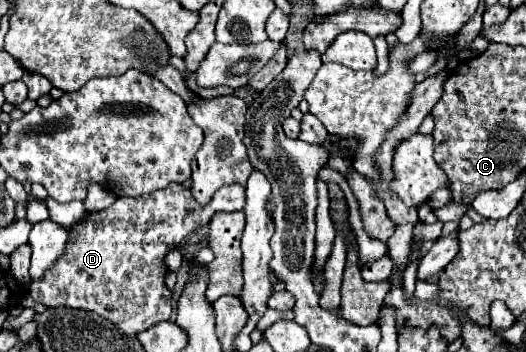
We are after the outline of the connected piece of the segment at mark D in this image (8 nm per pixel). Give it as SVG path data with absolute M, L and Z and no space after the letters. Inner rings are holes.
M171 184L163 190L155 190L155 194L147 194L143 198L117 198L113 206L97 212L85 212L85 216L69 230L65 254L57 258L57 262L43 274L39 280L31 280L29 292L31 296L47 306L47 308L57 308L57 306L67 306L67 308L79 308L79 310L89 310L95 312L115 326L123 330L127 336L135 336L135 332L143 332L149 326L169 320L173 302L171 302L171 292L165 284L165 274L167 274L167 264L165 256L177 248L191 232L199 230L201 226L207 226L217 212L237 212L243 210L245 206L245 186L241 184L231 184L223 186L217 190L211 198L209 204L199 204L191 190L185 188L183 184Z

